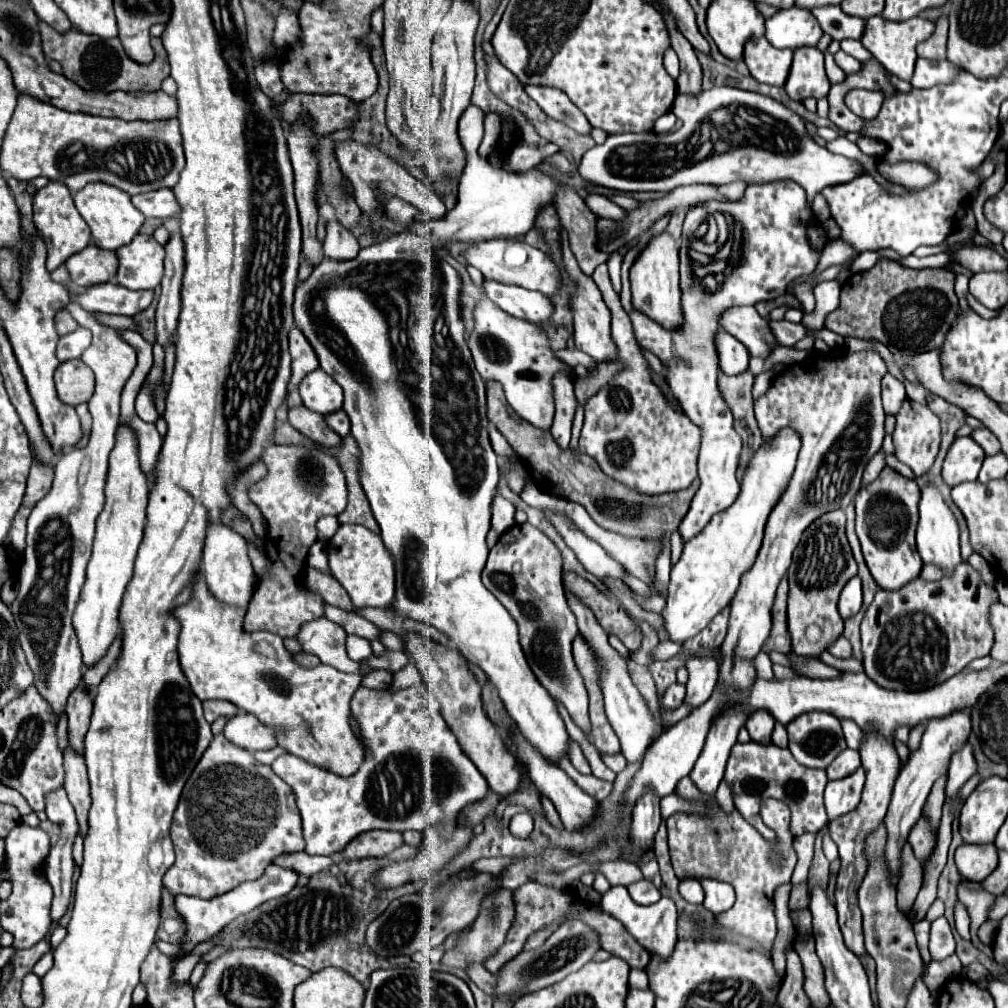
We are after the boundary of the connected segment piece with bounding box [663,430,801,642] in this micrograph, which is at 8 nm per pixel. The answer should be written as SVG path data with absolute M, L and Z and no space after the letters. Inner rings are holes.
M781 430L771 446L761 446L743 476L737 502L715 514L703 532L685 542L679 562L671 568L669 598L663 610L665 628L673 642L685 642L699 634L713 620L713 616L733 600L741 576L753 566L761 548L769 510L773 510L777 498L785 492L789 474L795 470L799 446L801 440L793 434L793 430Z

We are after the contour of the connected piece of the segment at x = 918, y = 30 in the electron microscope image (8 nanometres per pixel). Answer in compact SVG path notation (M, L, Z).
M873 16L867 20L865 26L865 34L861 38L861 44L865 44L865 48L899 80L909 82L913 78L913 70L915 70L915 62L917 62L917 44L925 42L927 38L931 38L931 34L935 32L935 24L933 22L925 22L923 18L911 18L905 22L889 22L883 20L881 16Z

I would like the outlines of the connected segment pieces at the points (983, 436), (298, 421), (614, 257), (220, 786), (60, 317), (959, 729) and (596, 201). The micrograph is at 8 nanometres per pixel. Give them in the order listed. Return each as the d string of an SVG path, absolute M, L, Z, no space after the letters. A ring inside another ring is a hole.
M977 428L977 430L973 430L971 438L983 446L985 454L997 454L997 452L1001 450L997 438L995 438L987 428Z
M305 406L289 410L289 422L291 422L293 428L297 428L301 434L305 434L307 438L311 438L319 446L337 448L343 442L343 438L325 424L325 420L323 420L321 414L311 412Z
M614 251L610 253L609 259L606 262L613 288L618 294L621 293L622 289L621 266L623 258L624 256L622 254L620 254L618 251Z
M215 736L193 774L185 782L171 824L175 864L165 872L163 886L173 894L215 898L233 886L259 878L265 866L283 852L305 848L301 814L287 782L271 766L259 764L251 752Z
M59 310L55 314L55 328L59 330L59 336L65 336L67 332L73 332L79 328L79 324L73 320L73 316L67 310Z
M969 708L955 710L955 712L947 714L945 718L931 718L925 724L925 732L923 732L919 750L913 752L909 756L909 760L901 766L901 774L897 778L897 786L893 790L893 798L891 798L887 816L885 816L885 826L889 830L889 850L887 850L887 854L889 854L889 868L893 870L893 882L897 882L897 878L899 878L899 850L901 850L901 844L907 840L907 834L909 834L913 822L917 822L917 818L921 816L923 804L925 804L925 800L931 792L933 782L947 774L951 756L961 750L969 732L971 732Z
M587 196L585 204L589 206L589 210L593 210L593 214L597 214L599 218L625 218L625 210L619 208L617 204L613 204L611 200L607 200L605 196Z

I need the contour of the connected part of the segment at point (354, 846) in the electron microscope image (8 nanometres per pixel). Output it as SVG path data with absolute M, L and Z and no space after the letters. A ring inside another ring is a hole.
M371 830L371 832L363 832L357 838L353 838L345 846L345 850L341 850L341 858L345 862L351 862L359 858L369 858L369 856L387 856L399 846L403 846L401 832Z

